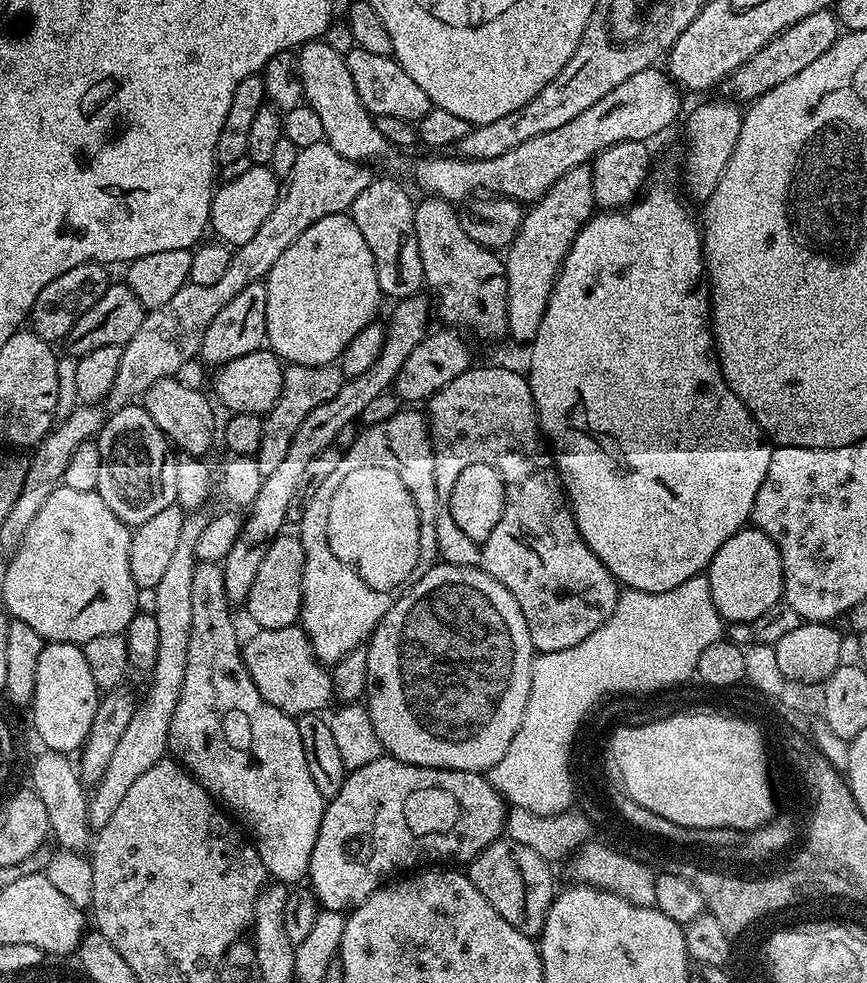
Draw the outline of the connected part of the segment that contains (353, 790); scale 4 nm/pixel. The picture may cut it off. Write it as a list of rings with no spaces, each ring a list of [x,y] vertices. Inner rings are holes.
[[[383,754],[361,769],[349,771],[342,782],[342,790],[325,803],[322,826],[318,826],[318,842],[314,842],[314,854],[310,854],[306,880],[320,899],[321,909],[344,914],[405,870],[432,866],[435,860],[470,862],[479,852],[486,850],[486,846],[501,839],[505,828],[506,801],[487,775],[414,766]]]

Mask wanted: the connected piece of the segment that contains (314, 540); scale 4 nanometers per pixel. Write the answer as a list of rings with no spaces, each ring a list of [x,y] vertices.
[[[397,410],[393,416],[382,422],[365,427],[357,440],[341,455],[334,474],[318,486],[314,498],[304,511],[304,517],[298,521],[298,535],[304,551],[304,574],[302,576],[302,607],[299,623],[308,635],[308,641],[316,659],[325,666],[338,663],[350,650],[361,647],[371,637],[378,622],[394,606],[394,602],[386,602],[378,590],[370,590],[370,586],[358,576],[358,572],[334,554],[330,538],[326,534],[326,514],[332,492],[338,482],[356,466],[390,466],[396,468],[396,476],[400,476],[402,494],[416,494],[416,504],[420,508],[422,522],[422,540],[430,546],[430,554],[438,554],[436,550],[436,483],[434,482],[434,454],[432,438],[428,430],[425,413],[404,412]]]

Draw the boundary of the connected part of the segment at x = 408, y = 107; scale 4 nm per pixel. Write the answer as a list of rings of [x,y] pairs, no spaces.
[[[354,46],[347,52],[344,61],[350,70],[350,78],[354,78],[354,90],[362,106],[366,106],[373,117],[389,116],[418,122],[433,108],[426,90],[422,90],[422,86],[418,86],[418,82],[414,82],[414,78],[410,78],[410,74],[406,74],[406,70],[402,70],[402,66],[392,56],[370,54],[370,50]]]

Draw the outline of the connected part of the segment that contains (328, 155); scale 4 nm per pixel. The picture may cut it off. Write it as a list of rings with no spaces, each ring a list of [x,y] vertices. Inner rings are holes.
[[[327,142],[299,149],[294,158],[294,167],[288,176],[283,177],[278,202],[274,202],[274,210],[270,210],[270,218],[262,222],[258,234],[254,234],[250,242],[239,245],[232,252],[230,266],[226,266],[222,278],[218,278],[218,282],[213,282],[211,286],[198,286],[191,282],[184,284],[182,290],[178,290],[178,294],[170,298],[170,302],[151,309],[145,315],[142,326],[138,326],[138,334],[134,334],[134,338],[130,338],[130,342],[123,345],[122,362],[118,362],[118,374],[114,377],[114,386],[106,401],[107,407],[110,406],[109,409],[112,410],[125,408],[130,402],[143,397],[144,392],[150,390],[150,386],[154,386],[154,382],[167,376],[175,377],[179,368],[186,367],[192,359],[195,361],[210,322],[218,318],[218,310],[222,310],[222,306],[226,306],[226,302],[234,299],[239,292],[246,290],[246,286],[261,283],[274,266],[274,262],[282,258],[282,250],[286,250],[286,246],[290,246],[290,242],[294,242],[294,238],[298,238],[302,230],[314,226],[318,218],[326,218],[330,214],[339,212],[347,213],[351,209],[354,198],[358,198],[358,194],[362,194],[362,190],[366,190],[366,186],[370,186],[374,178],[374,172],[371,172],[368,167],[367,163],[338,154],[338,150],[334,150]]]

